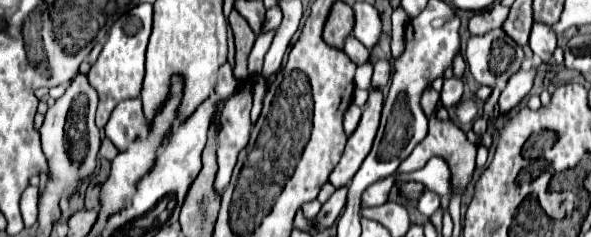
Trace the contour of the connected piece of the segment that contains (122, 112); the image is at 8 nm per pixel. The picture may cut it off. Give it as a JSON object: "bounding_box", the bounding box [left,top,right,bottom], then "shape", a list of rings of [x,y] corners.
{"bounding_box":[105,99,145,151],"shape":[[[127,99],[121,101],[111,113],[111,119],[105,125],[105,135],[113,141],[119,151],[123,151],[131,141],[137,139],[143,127],[145,117],[141,109],[141,99]]]}

